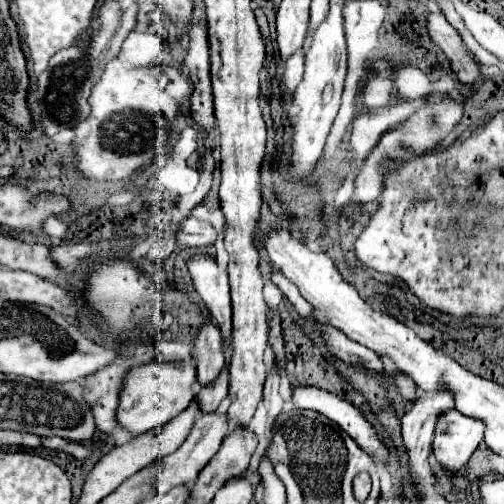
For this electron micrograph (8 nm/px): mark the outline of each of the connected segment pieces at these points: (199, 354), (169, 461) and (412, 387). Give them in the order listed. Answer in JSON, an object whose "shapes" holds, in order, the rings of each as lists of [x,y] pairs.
{"shapes":[[[[203,320],[199,334],[195,336],[193,354],[197,360],[197,380],[201,386],[213,384],[221,370],[225,368],[221,332],[213,320]]],[[[209,414],[209,416],[201,416],[193,430],[189,432],[189,436],[185,438],[185,442],[169,456],[161,458],[161,470],[155,478],[155,484],[153,484],[153,492],[151,496],[157,496],[157,494],[167,494],[171,488],[177,488],[177,486],[189,486],[193,484],[193,480],[199,476],[199,472],[205,468],[205,464],[217,454],[221,442],[223,442],[223,436],[229,432],[229,424],[225,420],[225,416],[219,416],[219,414]]],[[[395,372],[393,380],[395,380],[395,384],[397,384],[397,386],[399,386],[399,390],[401,390],[401,394],[403,394],[407,400],[415,400],[417,384],[415,384],[411,378],[407,378],[407,376],[405,376],[405,374],[401,374],[401,372]]]]}

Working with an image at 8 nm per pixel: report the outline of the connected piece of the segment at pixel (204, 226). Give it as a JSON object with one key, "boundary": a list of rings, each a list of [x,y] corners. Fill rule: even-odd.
{"boundary":[[[189,216],[187,222],[183,222],[181,228],[175,232],[175,240],[177,240],[177,246],[203,248],[203,246],[215,244],[217,230],[209,222],[201,222],[201,220]]]}

